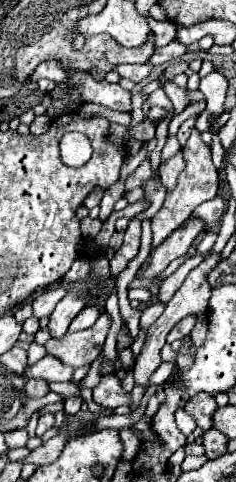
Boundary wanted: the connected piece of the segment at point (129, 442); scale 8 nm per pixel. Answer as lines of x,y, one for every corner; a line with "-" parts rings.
128,428
120,430
120,439
124,446
124,452
122,458
134,458
140,448
140,440
138,437

